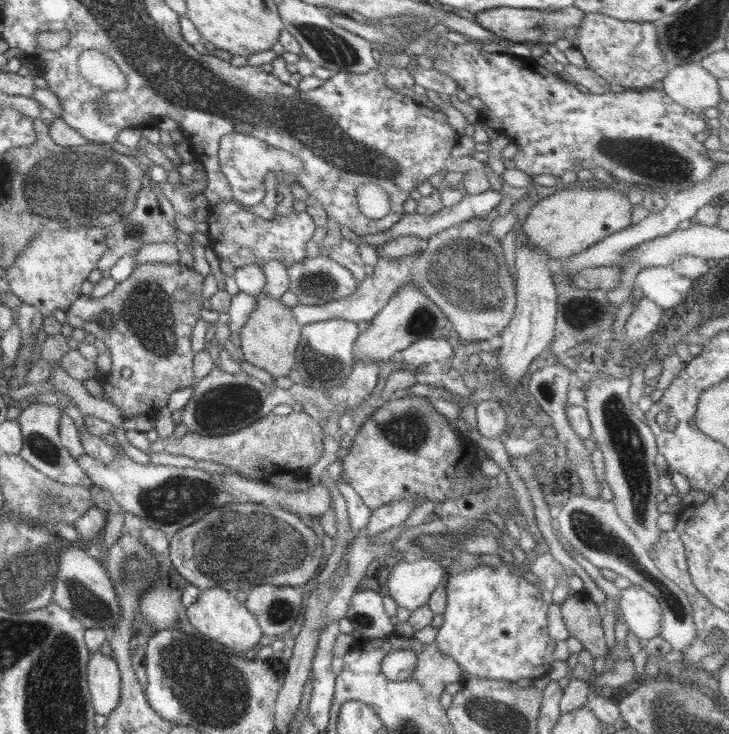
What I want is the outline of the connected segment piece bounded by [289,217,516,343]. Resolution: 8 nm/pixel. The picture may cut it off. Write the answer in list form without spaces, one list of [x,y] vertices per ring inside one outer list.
[[[484,217],[471,218],[469,221],[459,224],[449,225],[447,228],[431,235],[424,241],[423,247],[413,255],[402,256],[399,259],[381,259],[377,257],[371,276],[366,276],[361,280],[359,287],[345,298],[329,300],[325,304],[309,306],[297,304],[291,309],[291,315],[295,322],[301,326],[313,324],[323,320],[339,318],[349,322],[368,322],[377,314],[387,301],[399,288],[407,283],[415,284],[429,300],[445,316],[449,326],[457,332],[462,343],[475,343],[477,340],[488,340],[492,336],[498,335],[501,329],[505,328],[511,318],[515,306],[515,289],[513,278],[510,277],[509,270],[505,265],[505,258],[501,253],[501,245],[495,237],[489,235],[490,222]]]

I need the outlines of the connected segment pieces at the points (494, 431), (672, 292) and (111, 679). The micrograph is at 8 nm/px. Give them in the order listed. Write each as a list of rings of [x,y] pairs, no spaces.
[[[490,398],[474,403],[477,432],[489,440],[498,439],[503,434],[506,414],[498,399]]]
[[[669,265],[640,268],[634,279],[634,287],[641,290],[647,300],[662,309],[677,306],[692,288],[691,280],[678,276]]]
[[[91,652],[86,666],[86,682],[95,714],[107,716],[118,703],[120,676],[111,656]]]

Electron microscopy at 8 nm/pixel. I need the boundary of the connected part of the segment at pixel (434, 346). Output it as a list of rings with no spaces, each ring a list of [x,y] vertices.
[[[436,335],[431,338],[416,340],[400,353],[401,360],[408,364],[412,370],[417,366],[421,366],[421,364],[445,362],[455,351],[445,339]]]

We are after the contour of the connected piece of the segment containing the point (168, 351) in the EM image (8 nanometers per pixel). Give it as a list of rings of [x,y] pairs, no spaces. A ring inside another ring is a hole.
[[[141,264],[134,266],[128,278],[115,283],[111,292],[99,298],[90,298],[80,294],[67,309],[65,322],[73,328],[81,328],[85,333],[93,334],[101,340],[109,351],[110,370],[97,379],[101,387],[101,399],[119,408],[123,419],[133,416],[145,416],[151,408],[163,408],[169,394],[175,390],[189,388],[195,383],[192,373],[193,353],[190,349],[190,336],[197,319],[200,318],[201,286],[203,277],[191,268],[175,264]],[[173,291],[185,291],[185,300],[175,302]]]

